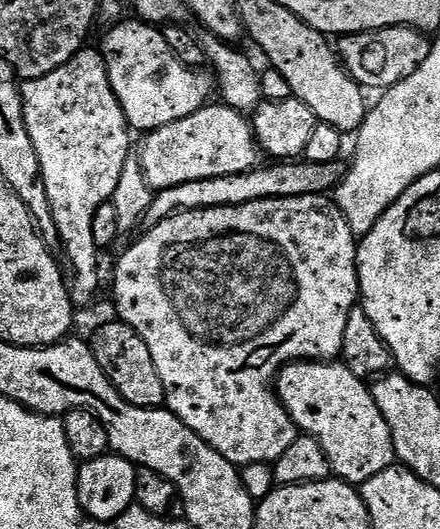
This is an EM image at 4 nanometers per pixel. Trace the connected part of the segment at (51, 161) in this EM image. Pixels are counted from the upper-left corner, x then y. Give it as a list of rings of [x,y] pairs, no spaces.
[[[84,48],[69,59],[61,68],[49,72],[40,78],[29,78],[22,83],[23,115],[29,140],[37,152],[39,174],[49,192],[49,204],[53,220],[59,225],[61,250],[67,253],[67,262],[71,265],[69,274],[69,293],[72,307],[87,306],[99,290],[99,254],[101,248],[93,240],[93,216],[97,208],[111,201],[113,192],[117,192],[117,180],[125,168],[125,160],[132,153],[129,127],[121,104],[109,84],[105,60],[98,49]]]

